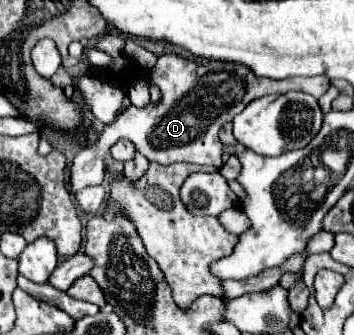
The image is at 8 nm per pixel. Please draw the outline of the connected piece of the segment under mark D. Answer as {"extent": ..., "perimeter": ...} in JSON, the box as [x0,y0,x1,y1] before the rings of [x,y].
{"extent":[70,54,330,192],"perimeter":[[[164,54],[158,58],[151,69],[149,79],[162,90],[162,100],[158,104],[150,104],[148,108],[128,106],[124,112],[116,116],[116,122],[104,126],[98,142],[90,148],[84,148],[76,154],[70,166],[70,184],[74,192],[90,184],[102,184],[104,180],[104,158],[108,150],[120,138],[130,138],[140,154],[144,154],[150,162],[174,164],[174,162],[192,162],[192,164],[222,164],[222,144],[218,140],[218,130],[224,122],[230,122],[236,114],[244,110],[244,106],[266,94],[282,94],[290,90],[302,90],[320,98],[330,86],[328,78],[286,78],[286,80],[270,80],[258,78],[252,70],[240,64],[230,62],[206,62],[196,64],[182,56]]]}

